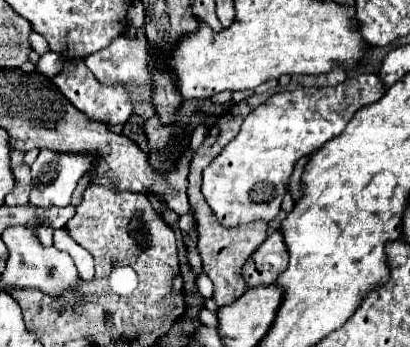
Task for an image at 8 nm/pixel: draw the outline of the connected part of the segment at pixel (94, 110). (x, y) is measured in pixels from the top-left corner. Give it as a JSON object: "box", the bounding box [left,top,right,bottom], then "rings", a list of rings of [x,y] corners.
{"box":[53,59,131,125],"rings":[[[77,59],[65,61],[63,71],[53,79],[53,83],[63,91],[63,95],[67,95],[67,99],[71,99],[71,103],[79,111],[83,111],[93,121],[99,121],[105,125],[123,125],[131,115],[131,99],[129,99],[127,89],[123,85],[115,85],[115,87],[101,85],[95,79],[95,75],[91,71],[87,71],[87,67],[81,59],[79,61]]]}

